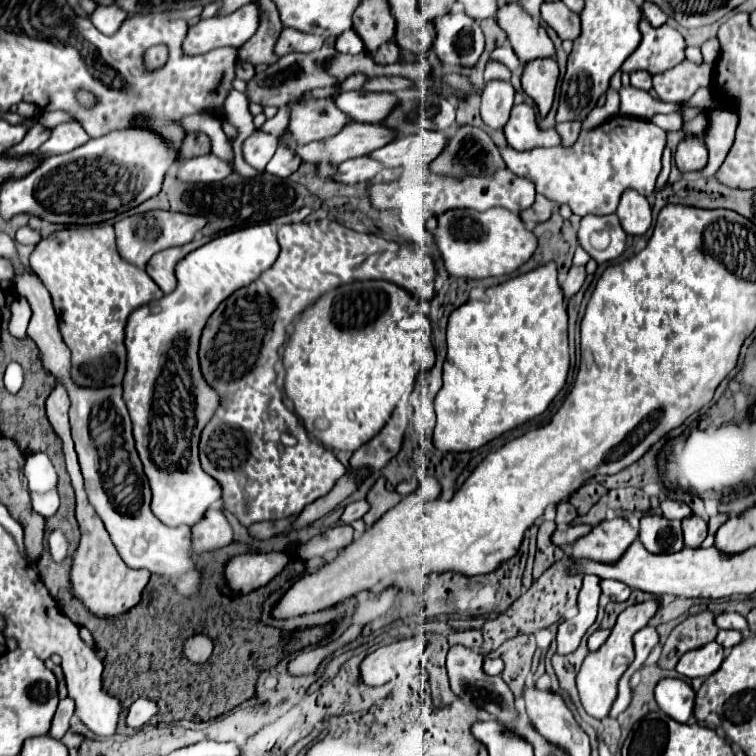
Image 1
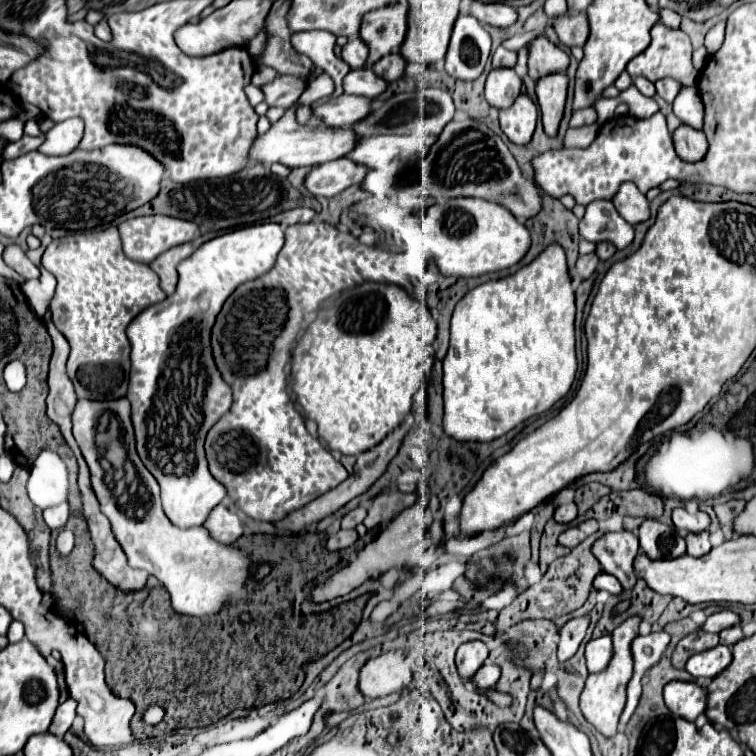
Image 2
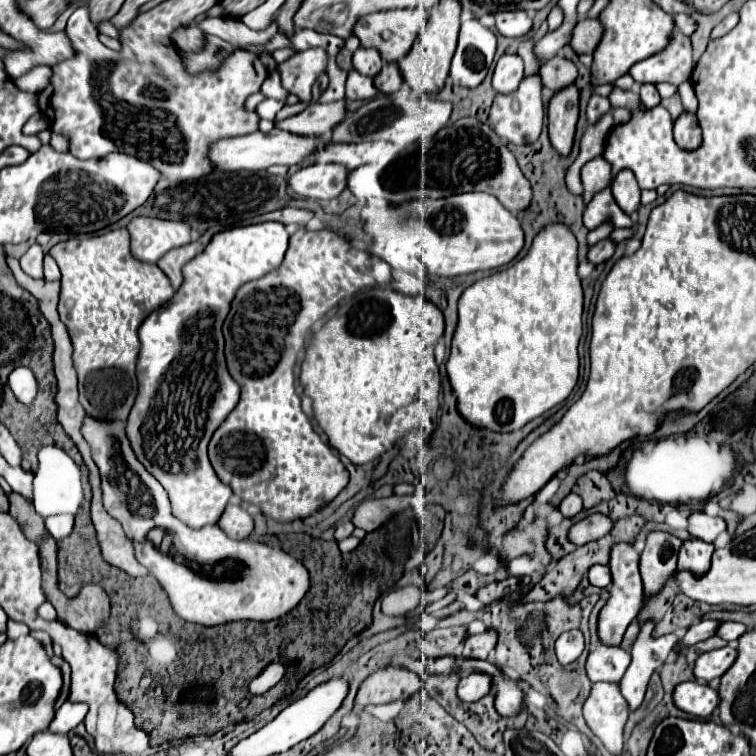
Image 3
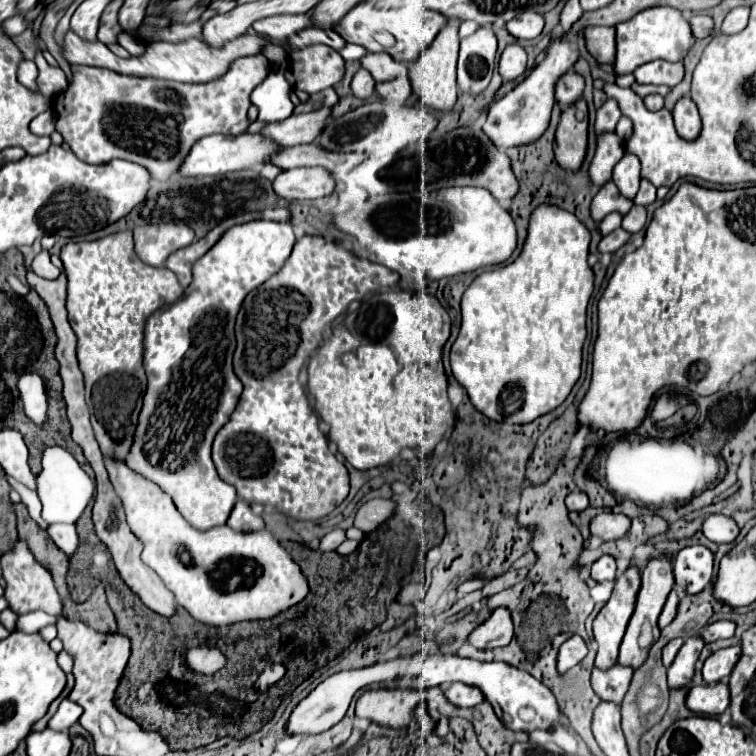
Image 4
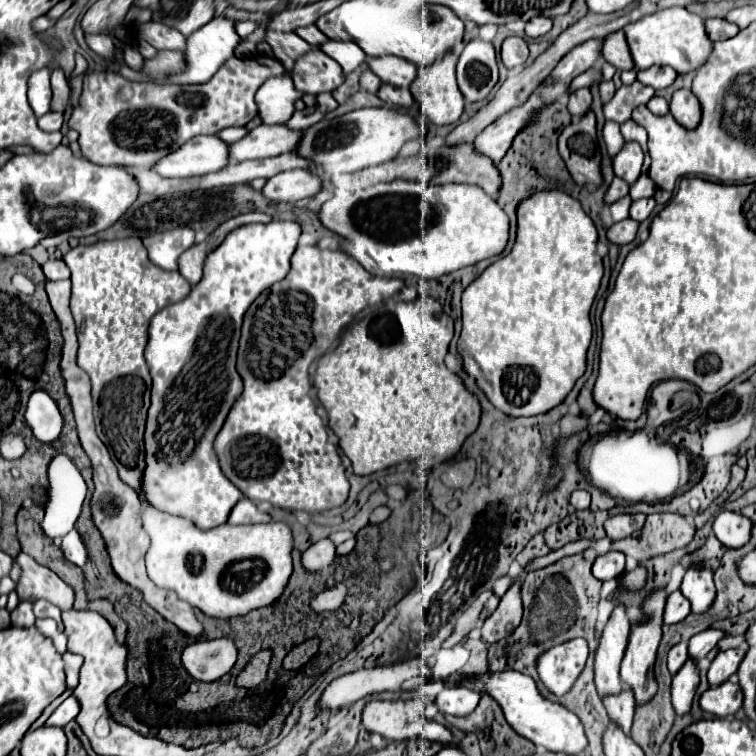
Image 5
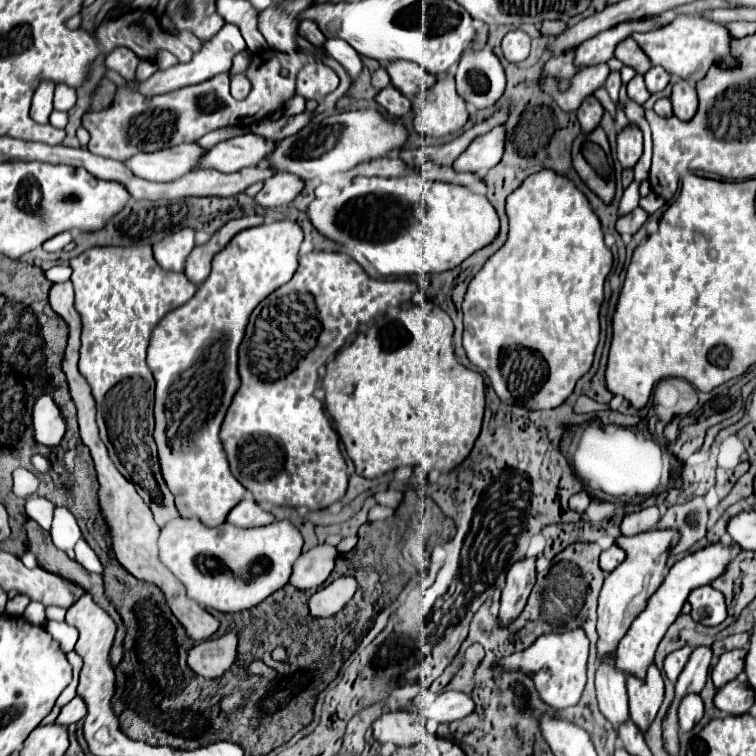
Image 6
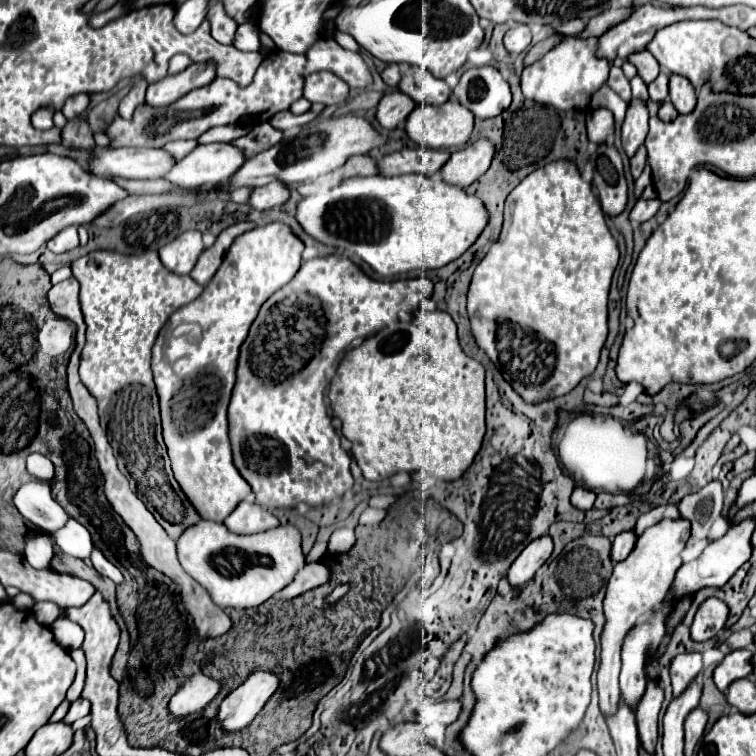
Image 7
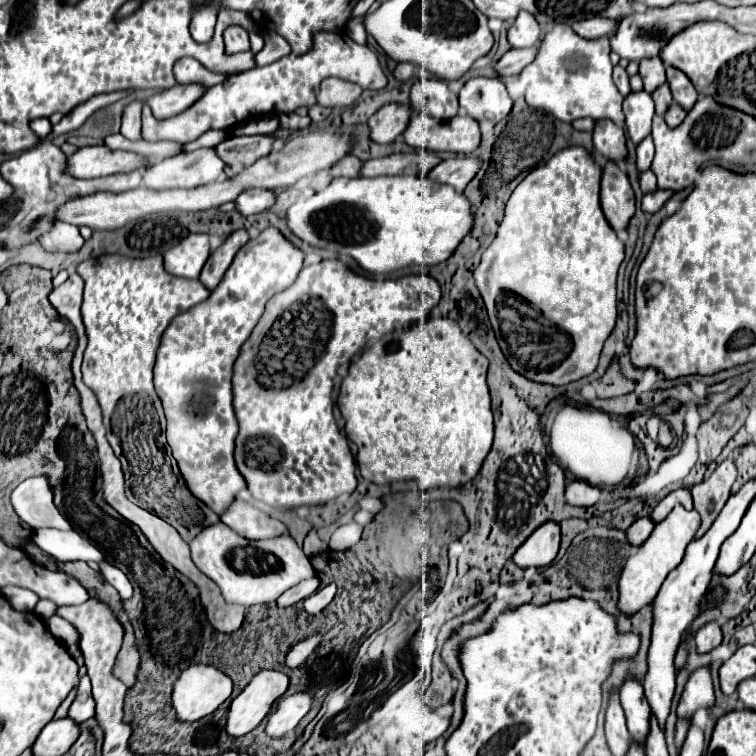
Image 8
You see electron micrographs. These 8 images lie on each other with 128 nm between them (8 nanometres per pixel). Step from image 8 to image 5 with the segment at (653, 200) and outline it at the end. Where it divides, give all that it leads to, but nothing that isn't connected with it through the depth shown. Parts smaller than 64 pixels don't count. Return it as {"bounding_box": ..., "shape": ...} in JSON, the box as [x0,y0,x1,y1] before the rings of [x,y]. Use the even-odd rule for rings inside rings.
{"bounding_box":[608,218,638,244],"shape":[[[626,218],[626,220],[620,220],[616,224],[612,224],[608,228],[608,240],[614,242],[614,244],[628,244],[636,238],[636,232],[638,232],[638,222],[632,220],[632,218]]]}

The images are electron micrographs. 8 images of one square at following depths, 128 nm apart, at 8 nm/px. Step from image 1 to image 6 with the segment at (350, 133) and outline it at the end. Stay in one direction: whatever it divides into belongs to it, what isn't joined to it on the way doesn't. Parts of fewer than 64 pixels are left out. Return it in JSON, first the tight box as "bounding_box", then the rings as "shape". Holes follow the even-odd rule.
{"bounding_box":[124,144,204,182],"shape":[[[180,144],[158,152],[138,152],[124,160],[124,166],[144,180],[170,182],[188,174],[202,154],[204,150],[198,144]]]}

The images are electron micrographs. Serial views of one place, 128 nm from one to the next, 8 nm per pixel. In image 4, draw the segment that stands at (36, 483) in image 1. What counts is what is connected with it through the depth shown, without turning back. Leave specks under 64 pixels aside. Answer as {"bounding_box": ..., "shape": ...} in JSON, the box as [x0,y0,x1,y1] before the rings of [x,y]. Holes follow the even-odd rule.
{"bounding_box":[36,446,94,524],"shape":[[[50,446],[44,450],[42,472],[36,476],[36,482],[38,496],[42,500],[42,518],[46,524],[74,524],[94,494],[94,482],[86,476],[74,456],[60,446]]]}

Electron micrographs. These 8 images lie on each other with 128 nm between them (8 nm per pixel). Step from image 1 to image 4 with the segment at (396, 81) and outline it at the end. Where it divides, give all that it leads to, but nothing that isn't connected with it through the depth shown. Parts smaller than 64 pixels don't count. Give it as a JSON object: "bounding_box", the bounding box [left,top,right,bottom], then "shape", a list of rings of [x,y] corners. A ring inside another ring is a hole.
{"bounding_box":[352,68,374,98],"shape":[[[360,68],[356,74],[354,74],[354,78],[352,78],[352,92],[354,92],[354,96],[358,96],[358,98],[370,98],[372,94],[374,94],[374,78],[368,74],[368,70],[364,70],[364,68]]]}

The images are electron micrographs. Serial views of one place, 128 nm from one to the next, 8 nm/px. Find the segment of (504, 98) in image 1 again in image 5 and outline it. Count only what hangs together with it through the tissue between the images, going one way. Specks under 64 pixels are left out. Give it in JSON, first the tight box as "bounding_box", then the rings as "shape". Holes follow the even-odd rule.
{"bounding_box":[500,36,528,70],"shape":[[[520,36],[506,38],[504,44],[502,44],[500,58],[502,58],[502,62],[504,62],[504,66],[508,70],[520,68],[526,62],[526,58],[528,58],[528,44],[526,44],[526,40],[520,38]]]}

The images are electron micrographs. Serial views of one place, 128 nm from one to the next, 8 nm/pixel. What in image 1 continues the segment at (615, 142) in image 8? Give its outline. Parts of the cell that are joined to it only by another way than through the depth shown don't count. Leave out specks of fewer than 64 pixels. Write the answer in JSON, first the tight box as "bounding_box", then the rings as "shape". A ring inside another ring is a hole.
{"bounding_box":[496,4,556,64],"shape":[[[518,4],[500,6],[496,20],[500,28],[506,30],[508,40],[522,64],[528,64],[538,58],[556,56],[556,48],[546,30],[538,22],[534,22]]]}

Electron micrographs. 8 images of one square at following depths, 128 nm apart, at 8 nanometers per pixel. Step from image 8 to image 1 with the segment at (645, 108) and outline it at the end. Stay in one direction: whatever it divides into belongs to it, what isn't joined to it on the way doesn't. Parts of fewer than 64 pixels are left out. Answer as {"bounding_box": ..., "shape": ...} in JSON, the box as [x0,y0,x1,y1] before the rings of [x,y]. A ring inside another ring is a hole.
{"bounding_box":[616,190,652,236],"shape":[[[626,190],[620,198],[618,210],[616,210],[620,224],[624,230],[634,236],[634,234],[644,234],[650,228],[652,214],[650,214],[650,204],[648,200],[638,194],[636,190]]]}

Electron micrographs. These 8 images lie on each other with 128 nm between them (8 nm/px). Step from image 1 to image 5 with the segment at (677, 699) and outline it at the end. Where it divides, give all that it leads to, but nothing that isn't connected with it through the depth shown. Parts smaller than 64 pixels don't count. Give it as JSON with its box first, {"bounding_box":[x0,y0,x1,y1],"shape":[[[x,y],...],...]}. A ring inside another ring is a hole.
{"bounding_box":[700,682,744,718],"shape":[[[724,682],[716,688],[708,688],[700,696],[702,710],[706,710],[718,718],[726,718],[730,714],[736,714],[742,708],[742,704],[744,704],[742,688],[732,682]]]}

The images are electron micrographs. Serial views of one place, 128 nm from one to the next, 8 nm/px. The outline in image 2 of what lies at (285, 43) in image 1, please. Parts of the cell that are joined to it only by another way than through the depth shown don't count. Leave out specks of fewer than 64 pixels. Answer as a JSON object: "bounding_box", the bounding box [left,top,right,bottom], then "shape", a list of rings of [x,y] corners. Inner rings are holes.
{"bounding_box":[294,30,350,98],"shape":[[[308,30],[294,34],[294,48],[310,56],[310,60],[334,80],[336,88],[332,96],[336,98],[342,94],[342,80],[350,72],[350,68],[344,60],[336,58],[334,46],[336,46],[336,36],[332,36],[332,32],[326,30]]]}

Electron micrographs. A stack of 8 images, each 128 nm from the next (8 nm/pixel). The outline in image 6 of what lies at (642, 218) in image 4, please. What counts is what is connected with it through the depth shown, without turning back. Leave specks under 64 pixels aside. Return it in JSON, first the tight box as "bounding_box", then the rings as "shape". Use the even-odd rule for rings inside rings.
{"bounding_box":[640,192,664,212],"shape":[[[650,192],[648,196],[644,196],[642,200],[640,200],[640,206],[646,210],[646,212],[656,212],[660,206],[664,206],[664,200],[660,200],[654,192]]]}

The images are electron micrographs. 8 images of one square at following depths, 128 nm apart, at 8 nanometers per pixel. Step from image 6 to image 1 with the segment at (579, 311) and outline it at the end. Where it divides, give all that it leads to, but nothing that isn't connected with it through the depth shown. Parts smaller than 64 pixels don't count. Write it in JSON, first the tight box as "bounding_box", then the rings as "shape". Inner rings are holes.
{"bounding_box":[434,262,570,452],"shape":[[[548,262],[544,266],[538,266],[526,274],[520,274],[512,280],[506,280],[504,284],[492,286],[484,292],[484,298],[480,300],[468,300],[466,304],[462,304],[458,310],[454,310],[450,314],[448,320],[448,356],[444,362],[444,386],[440,388],[436,400],[434,400],[434,408],[436,408],[436,428],[434,428],[434,446],[440,450],[448,450],[448,452],[468,452],[468,450],[476,450],[484,444],[488,444],[490,440],[498,438],[500,434],[536,418],[538,414],[542,414],[550,402],[554,400],[554,396],[564,388],[566,378],[568,378],[568,370],[570,370],[570,352],[568,352],[568,310],[566,310],[566,302],[564,302],[564,292],[562,286],[558,282],[558,268],[556,262]]]}

